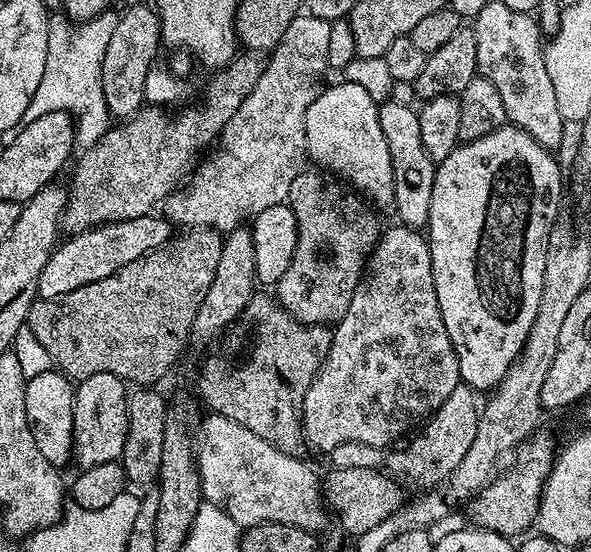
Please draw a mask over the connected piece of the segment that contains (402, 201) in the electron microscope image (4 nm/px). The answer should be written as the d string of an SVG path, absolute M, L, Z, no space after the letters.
M392 97L379 104L379 120L381 133L385 133L385 145L389 145L389 161L393 165L394 214L399 215L398 222L402 226L426 228L437 163L425 151L424 142L421 141L419 112L415 107L402 103L398 97Z

